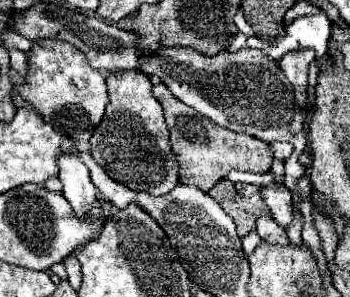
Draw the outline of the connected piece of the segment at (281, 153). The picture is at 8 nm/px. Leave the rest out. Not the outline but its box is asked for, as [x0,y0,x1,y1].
[268,143,294,161]

